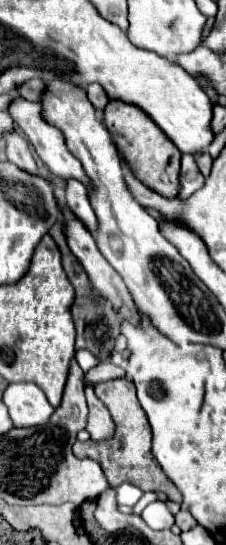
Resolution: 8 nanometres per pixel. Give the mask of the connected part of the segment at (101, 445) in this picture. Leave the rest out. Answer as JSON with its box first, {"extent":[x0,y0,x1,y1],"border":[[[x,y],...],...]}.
{"extent":[73,378,181,504],"border":[[[127,378],[109,380],[95,384],[95,394],[105,406],[109,408],[113,422],[115,422],[115,434],[109,440],[87,440],[87,442],[75,442],[73,454],[77,458],[89,458],[101,464],[101,470],[109,482],[109,486],[117,486],[123,482],[129,482],[143,492],[163,492],[167,500],[181,504],[181,494],[175,488],[175,484],[163,474],[161,466],[153,460],[151,454],[151,426],[147,426],[147,416],[143,414],[137,398],[135,398],[135,386]]]}

